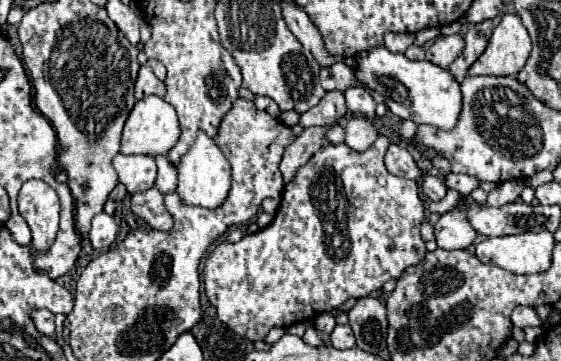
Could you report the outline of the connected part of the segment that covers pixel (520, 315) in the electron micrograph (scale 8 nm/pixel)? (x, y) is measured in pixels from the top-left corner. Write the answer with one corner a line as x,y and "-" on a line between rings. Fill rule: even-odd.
517,306
513,312
511,312
511,322
515,328
527,328
527,326
543,326
543,320
537,318
535,310
533,308
527,308
527,306

